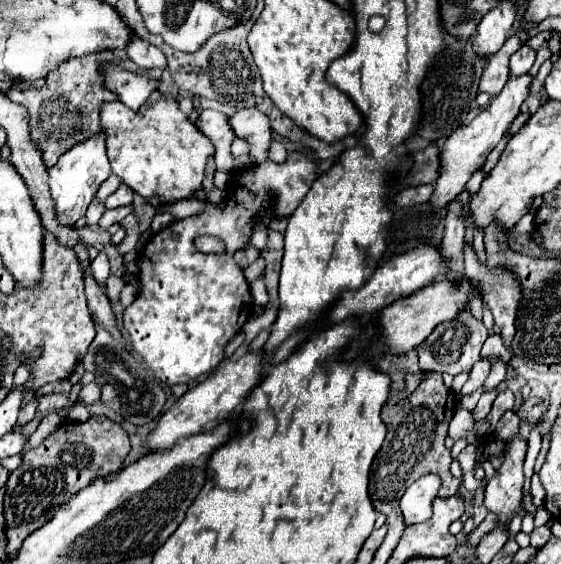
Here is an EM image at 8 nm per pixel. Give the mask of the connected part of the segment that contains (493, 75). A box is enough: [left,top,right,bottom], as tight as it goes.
[479,34,523,96]

